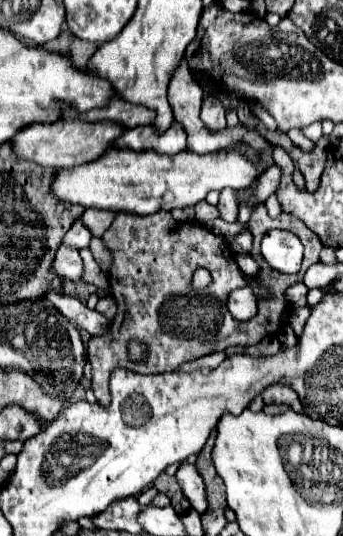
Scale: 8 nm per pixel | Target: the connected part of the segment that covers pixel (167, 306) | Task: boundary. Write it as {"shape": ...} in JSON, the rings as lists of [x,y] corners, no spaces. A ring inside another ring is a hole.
{"shape":[[[258,203],[248,221],[248,229],[254,237],[250,255],[260,265],[256,280],[240,275],[232,251],[228,251],[226,241],[214,235],[206,225],[198,221],[176,221],[168,211],[158,211],[156,215],[138,217],[130,213],[116,213],[114,223],[102,235],[104,245],[112,253],[112,265],[108,269],[110,291],[116,299],[118,313],[112,319],[110,329],[104,335],[90,337],[88,357],[92,361],[92,383],[94,393],[100,403],[108,403],[108,379],[114,367],[126,367],[138,373],[166,373],[176,371],[180,363],[198,359],[202,355],[224,351],[230,345],[258,345],[264,337],[278,335],[284,327],[284,315],[288,311],[286,289],[302,281],[306,269],[318,263],[322,249],[320,237],[308,229],[296,215],[282,213],[276,219],[268,217],[266,205]],[[270,229],[288,229],[296,233],[304,245],[302,269],[296,275],[282,275],[268,267],[260,255],[260,239]],[[196,267],[206,267],[212,273],[212,285],[204,291],[192,291],[190,277]],[[251,285],[258,298],[258,313],[252,321],[236,321],[226,311],[226,295],[232,289]],[[138,339],[148,355],[144,361],[134,363],[128,355],[128,343]]]}

